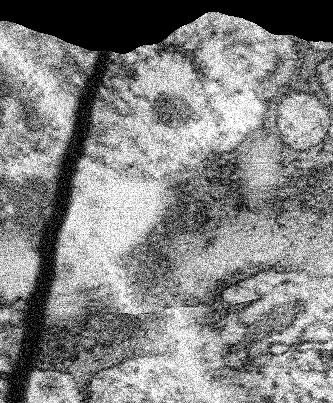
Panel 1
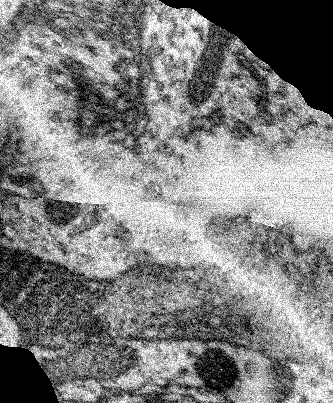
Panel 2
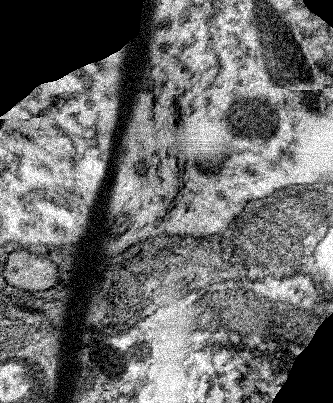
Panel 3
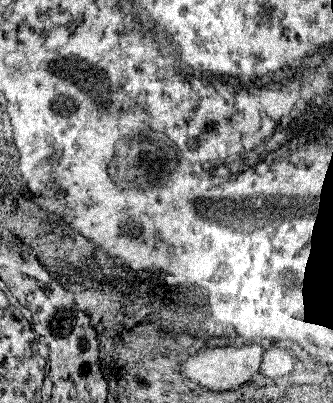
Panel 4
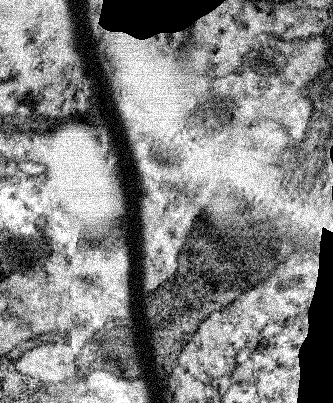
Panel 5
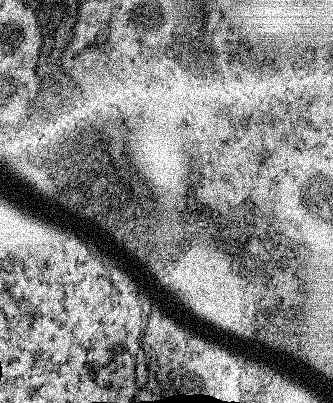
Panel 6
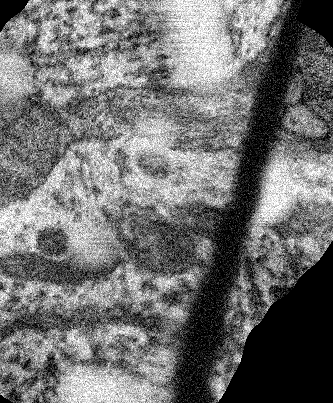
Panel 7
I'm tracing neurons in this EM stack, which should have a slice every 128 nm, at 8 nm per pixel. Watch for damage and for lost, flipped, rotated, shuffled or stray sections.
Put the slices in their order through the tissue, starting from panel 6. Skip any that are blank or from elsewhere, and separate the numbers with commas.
6, 1, 3, 2, 4, 7, 5

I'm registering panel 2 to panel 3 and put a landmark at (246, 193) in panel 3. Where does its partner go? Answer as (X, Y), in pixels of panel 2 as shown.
(51, 239)

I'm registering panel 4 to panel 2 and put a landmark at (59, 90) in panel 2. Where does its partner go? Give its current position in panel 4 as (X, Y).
(203, 108)

